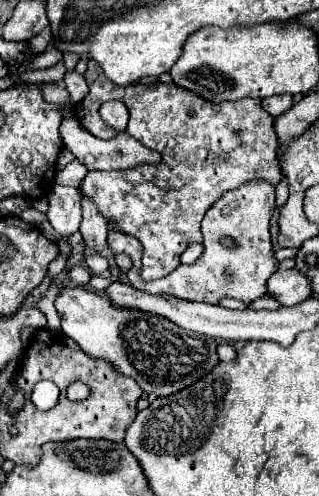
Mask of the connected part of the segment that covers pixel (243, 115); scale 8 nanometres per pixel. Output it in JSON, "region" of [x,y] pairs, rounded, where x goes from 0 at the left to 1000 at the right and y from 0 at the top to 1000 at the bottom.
{"region":[[[276,123],[276,143],[263,151],[270,167],[282,171],[282,188],[263,196],[263,204],[232,212],[232,232],[257,248],[270,264],[313,280],[339,282],[364,276],[370,268],[320,244],[307,220],[326,204],[376,200],[401,224],[408,244],[395,268],[442,284],[464,300],[495,304],[514,313],[502,329],[489,333],[433,333],[389,345],[276,345],[276,353],[251,369],[251,389],[270,393],[307,421],[326,442],[345,442],[357,462],[420,474],[445,490],[448,512],[442,520],[445,540],[439,554],[470,563],[502,563],[545,546],[564,534],[564,514],[596,490],[627,490],[627,450],[646,433],[646,425],[690,401],[708,385],[727,385],[777,365],[828,361],[853,373],[871,373],[884,361],[878,333],[871,333],[871,276],[859,264],[859,236],[840,232],[809,200],[752,200],[727,208],[690,208],[665,212],[658,204],[577,183],[571,175],[552,175],[545,167],[483,167],[483,171],[445,171],[420,167],[401,175],[376,175],[326,155],[320,135],[307,127]]]}

